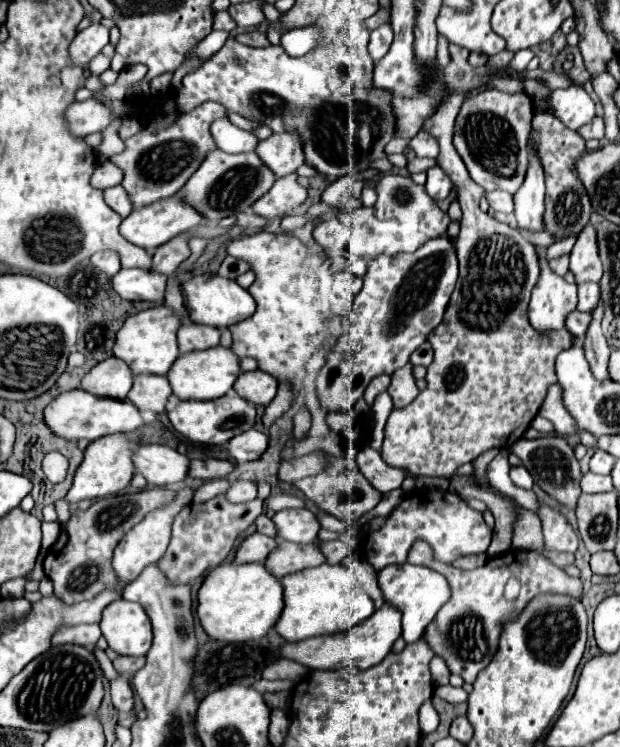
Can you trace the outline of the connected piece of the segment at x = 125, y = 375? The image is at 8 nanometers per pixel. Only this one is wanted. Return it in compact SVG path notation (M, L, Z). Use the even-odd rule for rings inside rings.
M112 356L104 362L98 362L82 378L82 388L96 396L126 400L126 394L132 388L132 382L134 382L134 374L128 368L128 364Z

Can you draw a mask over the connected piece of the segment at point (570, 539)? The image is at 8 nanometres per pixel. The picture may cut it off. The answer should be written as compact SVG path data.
M539 502L538 517L542 524L545 549L554 552L576 552L578 538L560 512Z

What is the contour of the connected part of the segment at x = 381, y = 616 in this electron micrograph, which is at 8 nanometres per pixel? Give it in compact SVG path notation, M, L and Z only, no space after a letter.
M384 602L380 610L376 610L368 620L364 620L350 632L340 632L336 636L316 636L294 644L288 642L282 646L282 656L298 664L304 664L312 670L342 670L342 668L352 667L366 670L370 666L376 666L392 650L392 644L402 634L400 618L402 614L398 612L398 608Z

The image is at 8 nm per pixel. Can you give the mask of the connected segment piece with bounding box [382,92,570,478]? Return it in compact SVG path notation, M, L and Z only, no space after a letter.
M444 92L440 106L434 108L432 116L424 120L422 130L432 132L436 136L440 154L436 158L438 166L450 176L456 192L456 200L462 208L460 220L460 234L456 238L456 254L460 262L460 278L456 290L448 302L444 320L440 326L432 330L428 342L434 348L434 362L428 366L428 386L418 398L400 410L392 410L386 428L384 428L384 442L382 442L382 460L396 468L406 468L416 476L430 476L430 478L452 478L456 470L476 460L482 452L490 448L510 448L520 436L528 430L532 418L538 414L542 406L548 386L556 384L556 370L554 360L560 350L564 350L570 342L566 332L558 332L554 338L538 336L530 322L528 322L528 300L530 292L540 278L540 260L536 248L520 236L516 228L502 224L478 208L484 190L472 182L464 162L460 160L452 136L454 136L454 120L460 112L464 98L472 96L472 92Z

